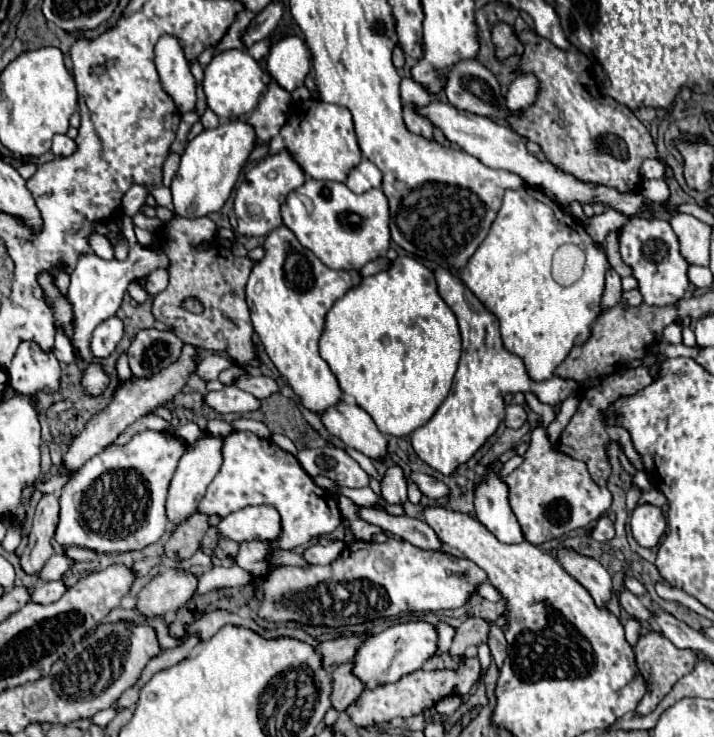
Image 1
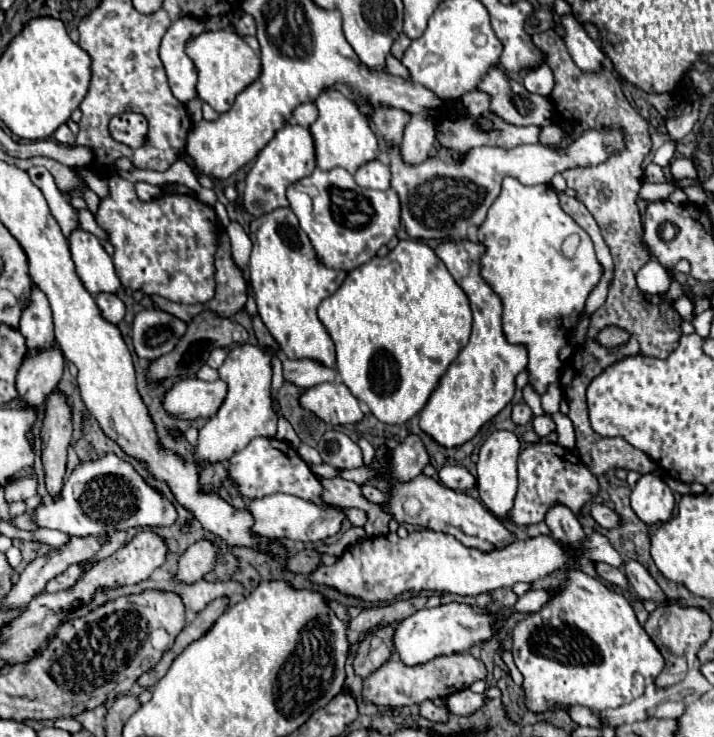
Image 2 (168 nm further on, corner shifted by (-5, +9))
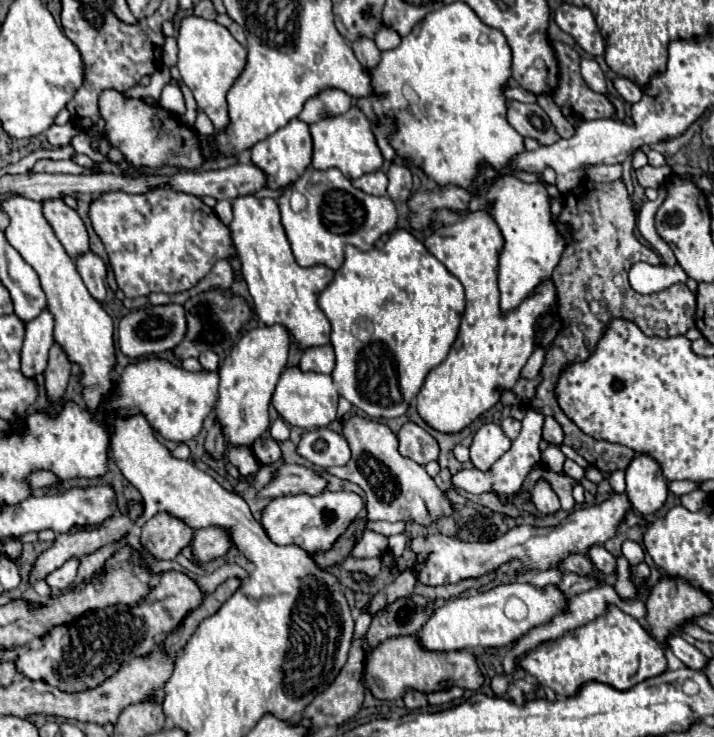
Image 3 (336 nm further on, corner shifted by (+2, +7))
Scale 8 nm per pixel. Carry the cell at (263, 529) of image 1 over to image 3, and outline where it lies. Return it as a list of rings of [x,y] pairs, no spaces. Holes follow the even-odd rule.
[[[322,492],[320,496],[282,496],[274,498],[262,512],[262,526],[280,546],[300,546],[308,552],[326,552],[352,524],[364,500],[354,492]]]

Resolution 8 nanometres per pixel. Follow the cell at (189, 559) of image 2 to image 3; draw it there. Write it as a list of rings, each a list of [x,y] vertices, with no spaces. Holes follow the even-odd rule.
[[[208,526],[196,530],[196,536],[192,540],[192,552],[198,558],[198,562],[208,562],[214,558],[224,556],[232,546],[232,538],[226,528],[220,526]]]

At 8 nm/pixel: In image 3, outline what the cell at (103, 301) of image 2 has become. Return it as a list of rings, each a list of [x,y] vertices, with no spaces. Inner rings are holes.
[[[84,252],[84,254],[76,256],[76,268],[78,268],[78,274],[82,276],[88,292],[98,302],[102,302],[106,298],[106,286],[104,286],[106,266],[104,266],[104,262],[94,252]]]

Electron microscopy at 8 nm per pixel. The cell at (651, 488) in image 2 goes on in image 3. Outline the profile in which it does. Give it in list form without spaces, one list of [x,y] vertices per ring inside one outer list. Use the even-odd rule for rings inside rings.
[[[636,454],[626,468],[626,494],[632,508],[648,516],[658,512],[668,496],[668,484],[660,464],[648,454]]]

